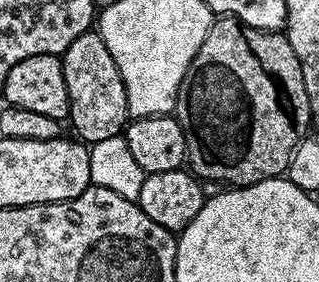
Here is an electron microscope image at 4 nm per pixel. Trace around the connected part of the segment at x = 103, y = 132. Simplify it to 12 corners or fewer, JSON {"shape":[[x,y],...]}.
{"shape":[[98,31],[60,55],[69,124],[83,142],[119,136],[128,99]]}

